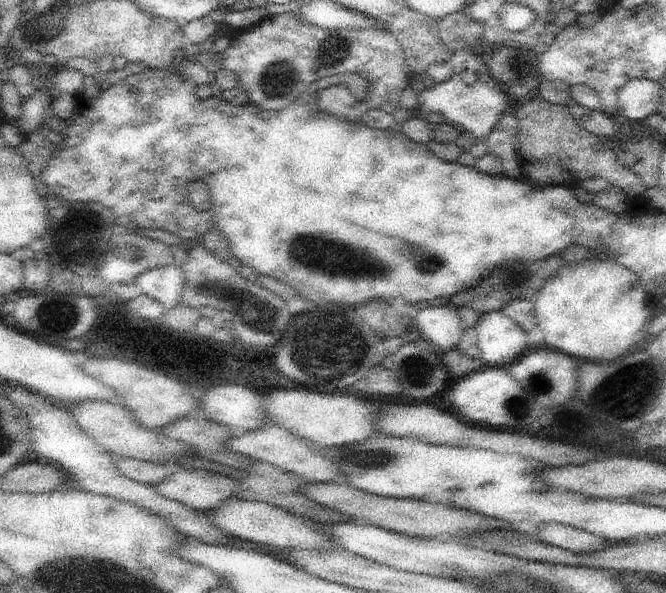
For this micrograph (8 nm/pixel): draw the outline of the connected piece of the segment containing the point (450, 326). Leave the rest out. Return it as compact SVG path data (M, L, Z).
M429 306L425 310L417 310L413 314L413 324L415 324L415 334L419 334L423 340L433 342L435 346L439 346L443 352L457 348L463 332L465 332L465 324L461 322L461 318L457 316L455 308L447 306Z

